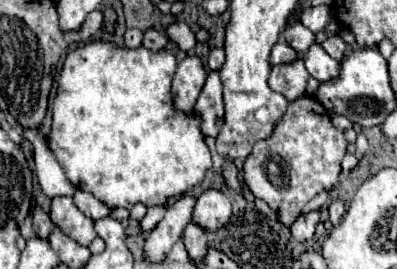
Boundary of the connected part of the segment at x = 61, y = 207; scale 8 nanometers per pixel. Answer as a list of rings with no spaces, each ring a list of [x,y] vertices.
[[[54,197],[50,219],[76,243],[88,247],[96,239],[94,223],[72,203],[72,197]]]

